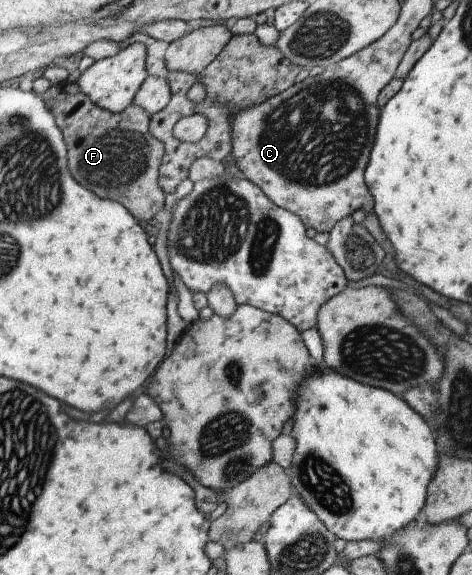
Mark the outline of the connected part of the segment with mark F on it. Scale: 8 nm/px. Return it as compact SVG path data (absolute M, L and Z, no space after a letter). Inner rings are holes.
M64 80L55 86L51 86L48 90L44 91L44 93L39 94L39 96L44 100L44 103L47 105L47 108L52 112L52 115L55 117L56 125L60 128L60 131L63 133L63 138L67 147L67 155L68 155L68 169L70 169L70 173L72 173L72 177L78 181L78 183L82 183L84 187L88 187L92 193L96 193L96 195L100 195L100 197L108 197L108 199L113 199L118 203L121 203L137 220L142 219L142 221L148 221L153 217L162 217L162 208L164 206L165 195L162 191L162 188L159 184L159 167L162 163L162 158L165 152L164 144L156 139L149 132L149 113L139 105L134 103L130 104L126 109L123 109L121 112L110 112L105 109L100 109L90 98L87 97L83 91L80 91L79 85L77 82L69 82Z

